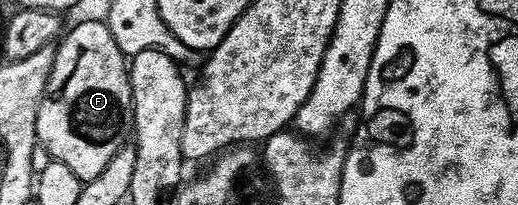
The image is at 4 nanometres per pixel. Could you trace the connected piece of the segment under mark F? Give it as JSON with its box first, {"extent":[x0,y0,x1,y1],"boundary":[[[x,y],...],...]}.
{"extent":[35,21,133,183],"boundary":[[[106,21],[79,22],[66,34],[67,31],[62,35],[55,52],[53,72],[37,112],[35,136],[38,145],[44,146],[54,161],[65,164],[65,168],[70,168],[84,183],[98,176],[101,168],[109,164],[113,152],[117,152],[117,148],[128,141],[129,127],[133,122],[131,85],[127,79],[129,66],[125,55],[117,48],[117,40],[113,40]]]}

